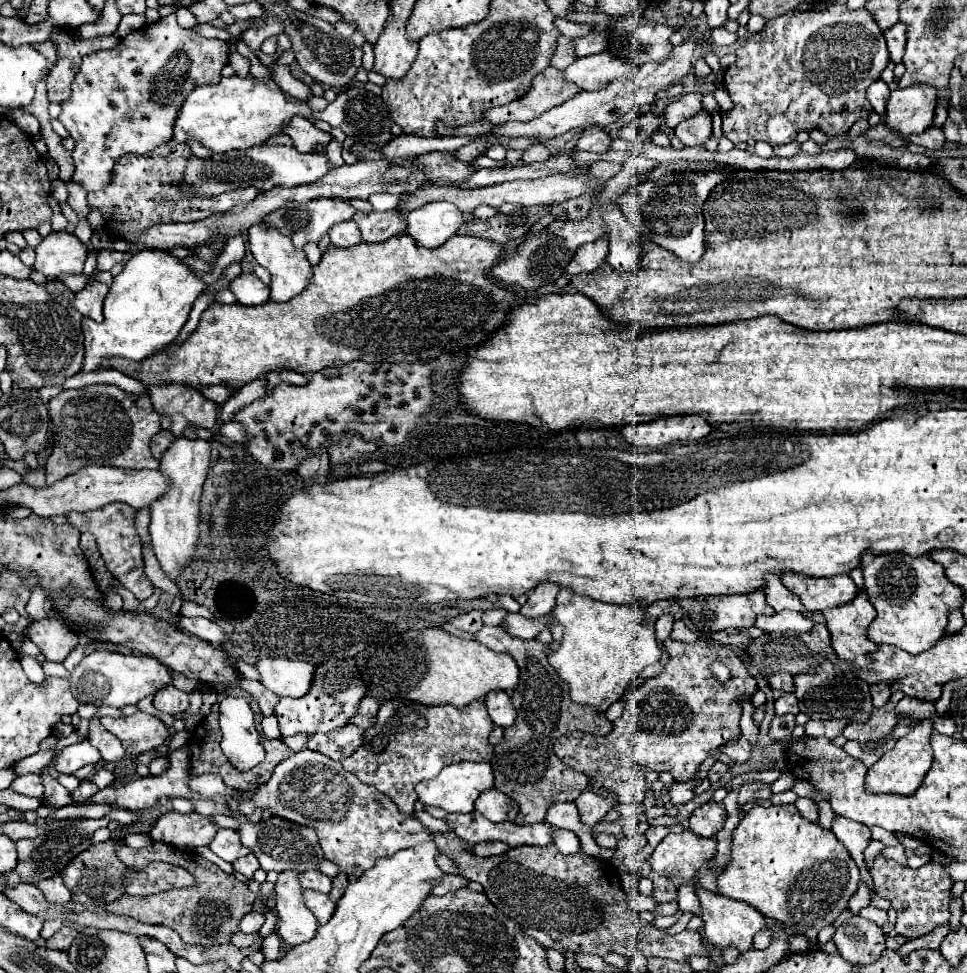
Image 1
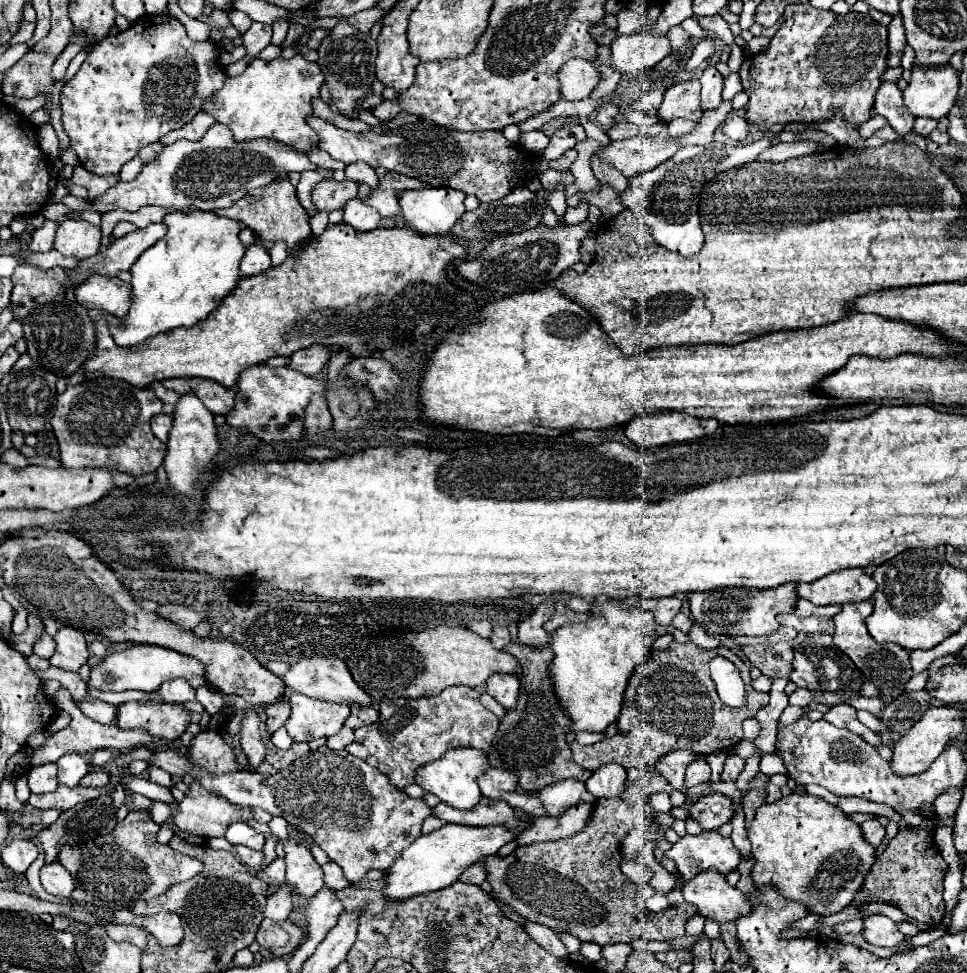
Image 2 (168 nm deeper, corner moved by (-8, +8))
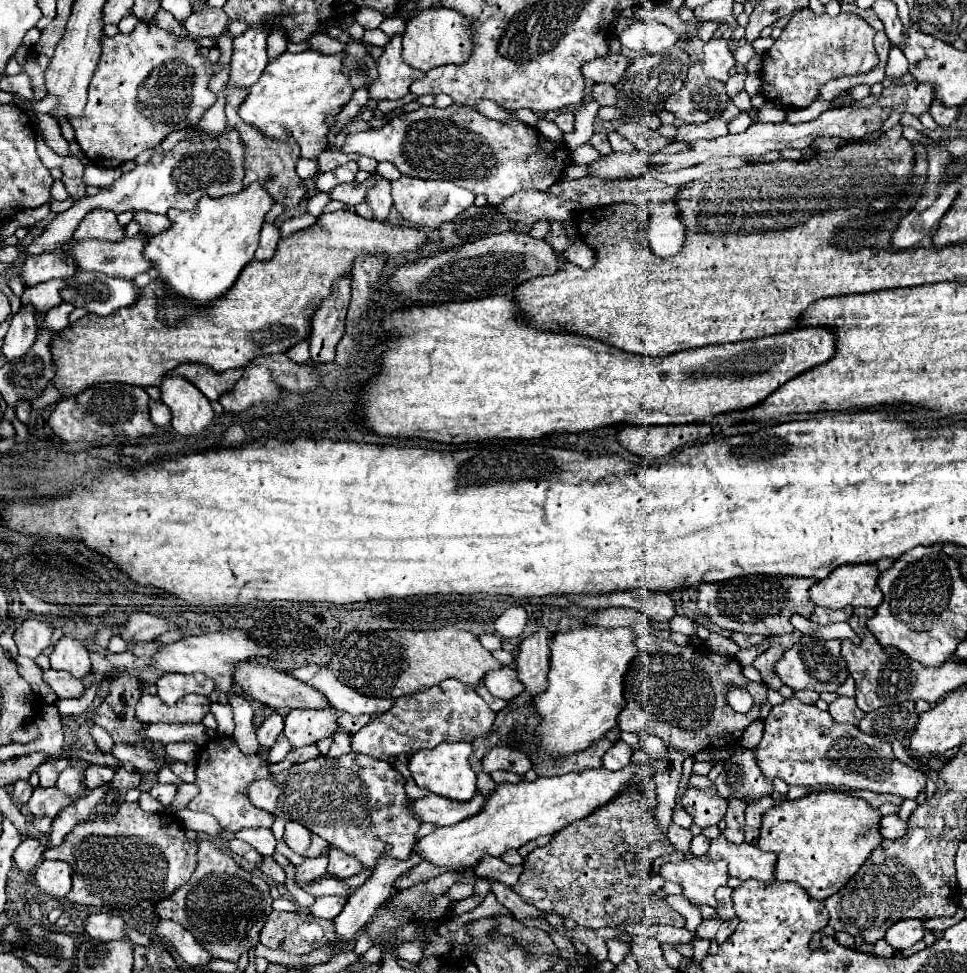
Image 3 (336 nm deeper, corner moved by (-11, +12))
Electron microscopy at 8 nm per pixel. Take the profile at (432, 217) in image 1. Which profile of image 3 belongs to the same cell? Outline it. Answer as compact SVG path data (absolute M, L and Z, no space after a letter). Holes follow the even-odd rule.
M401 175L397 181L391 183L391 195L393 195L393 207L403 215L403 219L411 221L413 225L423 225L431 229L437 229L441 223L453 221L475 201L475 195L471 191L461 189L451 181L417 179L409 175Z

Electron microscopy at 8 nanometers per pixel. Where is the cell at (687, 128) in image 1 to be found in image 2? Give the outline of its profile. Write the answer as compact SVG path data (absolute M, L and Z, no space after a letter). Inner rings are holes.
M708 67L702 71L700 83L702 83L702 111L714 109L722 103L720 93L722 93L722 81L724 77L716 71L716 67Z

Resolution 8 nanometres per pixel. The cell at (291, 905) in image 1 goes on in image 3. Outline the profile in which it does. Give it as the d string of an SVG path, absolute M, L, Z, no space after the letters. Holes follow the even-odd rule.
M287 821L285 823L285 835L283 835L285 843L299 855L305 855L305 851L309 849L309 839L311 839L311 831L295 821Z

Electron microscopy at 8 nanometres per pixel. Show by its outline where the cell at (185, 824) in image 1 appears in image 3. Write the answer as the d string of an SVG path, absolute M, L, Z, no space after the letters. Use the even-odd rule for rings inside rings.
M213 739L205 745L205 749L199 753L197 761L197 785L201 793L187 805L191 811L203 811L219 819L225 833L235 833L245 827L271 827L275 817L263 809L257 809L251 805L247 797L247 785L257 779L271 777L267 769L267 761L263 761L259 755L243 755L235 743L235 739Z

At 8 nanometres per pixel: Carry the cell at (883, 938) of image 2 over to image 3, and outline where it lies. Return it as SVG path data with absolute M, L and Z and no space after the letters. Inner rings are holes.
M903 919L899 923L895 923L887 935L885 941L893 947L893 949L909 949L911 945L915 945L917 941L921 941L925 937L925 925L919 919Z

